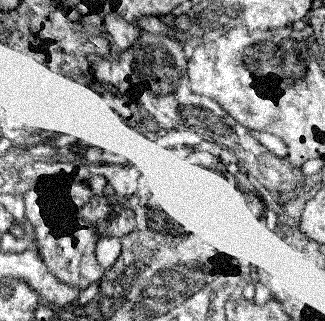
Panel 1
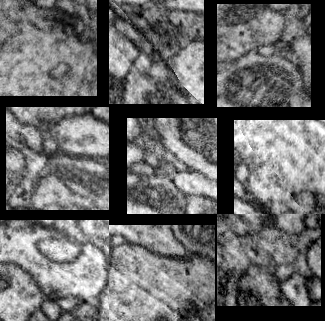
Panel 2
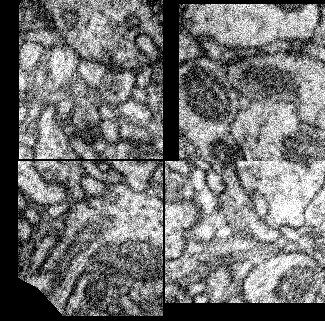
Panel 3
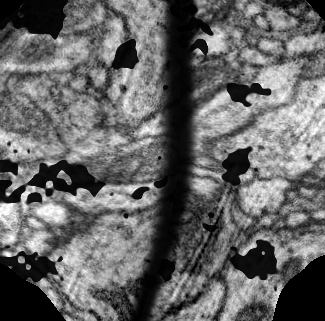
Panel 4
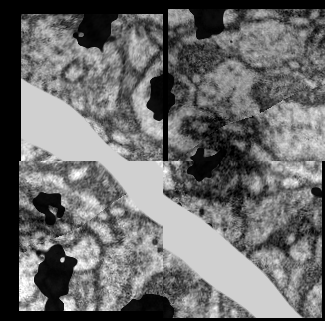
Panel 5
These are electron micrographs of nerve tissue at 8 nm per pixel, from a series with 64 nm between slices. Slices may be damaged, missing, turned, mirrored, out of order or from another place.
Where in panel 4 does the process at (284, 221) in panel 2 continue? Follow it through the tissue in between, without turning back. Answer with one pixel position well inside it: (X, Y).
(52, 215)

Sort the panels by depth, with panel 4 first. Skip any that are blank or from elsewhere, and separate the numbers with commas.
4, 2, 5, 3, 1

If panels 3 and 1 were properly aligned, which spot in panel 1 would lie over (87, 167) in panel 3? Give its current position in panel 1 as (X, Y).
(92, 234)

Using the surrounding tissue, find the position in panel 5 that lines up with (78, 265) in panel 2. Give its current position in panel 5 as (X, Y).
(73, 246)

